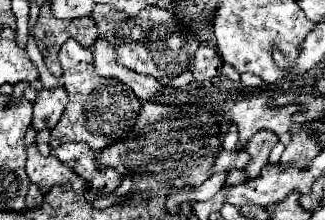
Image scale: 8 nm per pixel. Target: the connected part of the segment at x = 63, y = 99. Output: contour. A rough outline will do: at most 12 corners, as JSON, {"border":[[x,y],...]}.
{"border":[[65,86],[41,88],[33,128],[53,128],[67,104]]}

